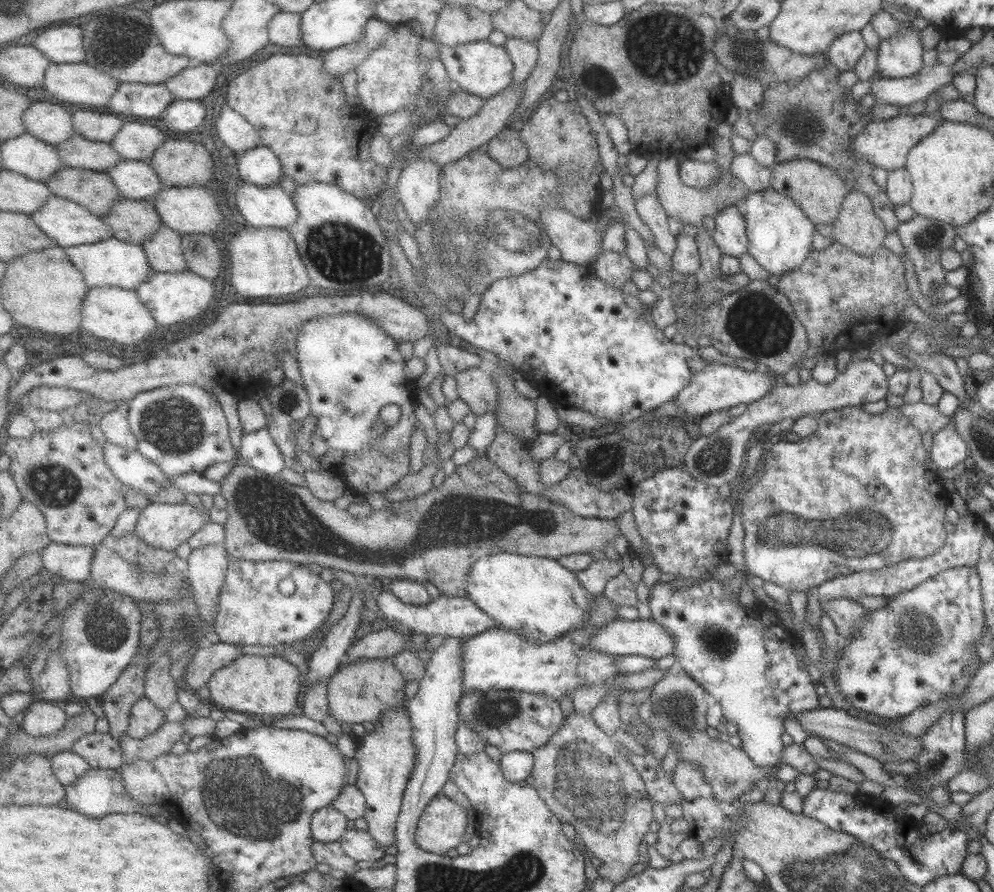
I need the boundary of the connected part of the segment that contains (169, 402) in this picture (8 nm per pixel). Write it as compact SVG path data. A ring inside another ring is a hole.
M178 384L176 387L165 387L144 392L132 401L130 409L128 410L133 431L139 438L140 452L143 452L148 458L150 458L150 460L159 464L165 470L165 473L171 477L182 476L193 472L204 475L204 472L206 472L211 466L216 466L216 464L220 464L221 462L232 462L235 458L239 458L240 449L234 448L234 444L232 444L232 436L230 436L230 422L228 422L228 418L226 418L226 412L224 412L222 404L216 401L216 396L214 396L214 394L210 393L207 389L200 387L198 384Z

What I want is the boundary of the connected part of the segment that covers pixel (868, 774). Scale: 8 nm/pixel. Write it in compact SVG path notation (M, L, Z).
M812 732L807 733L809 737L817 737L820 739L824 745L834 750L843 761L847 761L856 766L864 773L867 780L878 782L885 787L893 785L894 782L891 780L891 775L883 769L883 763L878 759L872 758L872 756L870 757L867 754L862 754L862 752L858 752L858 750L854 750L845 744L840 744L834 740L824 739L822 736L815 735Z

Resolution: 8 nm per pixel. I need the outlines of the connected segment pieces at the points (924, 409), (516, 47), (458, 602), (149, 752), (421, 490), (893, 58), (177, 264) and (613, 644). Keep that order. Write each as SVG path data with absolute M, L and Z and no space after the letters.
M922 401L903 407L901 413L908 417L910 423L922 434L931 429L934 436L946 425L952 423L952 418L942 414L938 405L930 406L930 404L924 404Z
M509 37L506 45L515 60L515 82L526 82L538 66L541 57L539 42L520 37Z
M389 591L379 592L376 597L378 606L388 621L397 621L406 626L413 633L426 633L427 635L446 636L452 638L467 638L480 636L483 632L500 627L501 624L480 608L470 596L450 597L441 595L432 603L426 605L407 604L400 600L398 595Z
M184 721L167 723L160 731L145 739L134 738L132 734L125 734L122 738L127 764L132 764L137 760L147 760L152 762L164 754L168 754L176 742L182 740L186 734Z
M433 459L419 473L410 473L398 485L384 493L393 503L412 500L417 496L428 494L435 487L435 478L441 466Z
M913 16L898 20L901 27L890 38L882 39L878 51L878 69L884 77L904 78L917 75L923 69L922 53L925 51L921 30L913 26Z
M165 225L144 243L157 272L188 272L190 261L184 254L184 235Z
M616 618L594 633L590 648L618 657L636 654L657 660L672 655L674 643L669 632L651 619Z

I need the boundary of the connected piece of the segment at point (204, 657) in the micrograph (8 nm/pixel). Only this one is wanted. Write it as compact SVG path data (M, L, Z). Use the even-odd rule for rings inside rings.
M220 641L218 644L208 644L198 656L192 658L187 666L184 680L181 686L195 689L197 692L204 686L209 686L213 676L221 668L227 667L230 663L246 656L239 649L238 645Z

